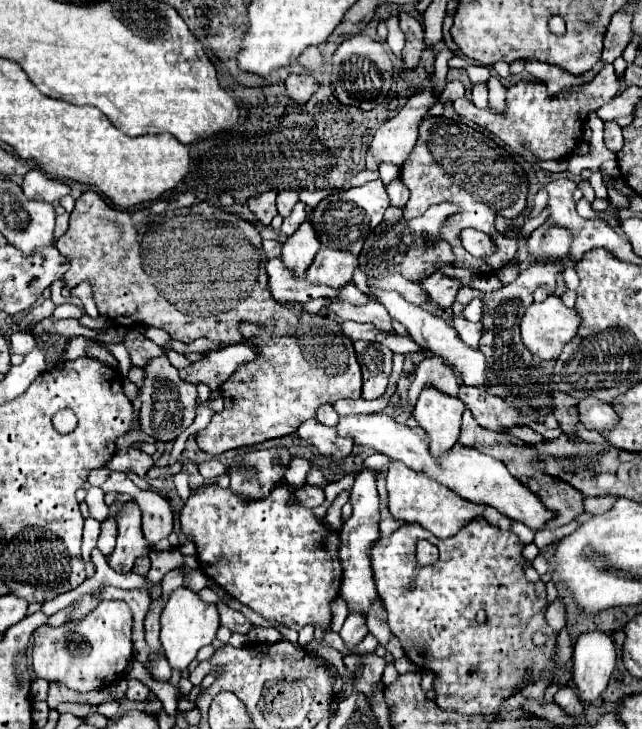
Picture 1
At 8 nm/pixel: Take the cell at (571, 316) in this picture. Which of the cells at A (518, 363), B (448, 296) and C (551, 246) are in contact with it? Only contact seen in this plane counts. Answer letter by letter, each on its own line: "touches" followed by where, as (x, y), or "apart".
A: touches (523, 342)
B: apart
C: apart

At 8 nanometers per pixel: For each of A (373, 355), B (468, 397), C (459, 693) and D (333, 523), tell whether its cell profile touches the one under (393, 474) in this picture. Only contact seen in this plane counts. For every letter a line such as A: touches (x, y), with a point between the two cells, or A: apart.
A: apart
B: apart
C: touches (436, 535)
D: apart

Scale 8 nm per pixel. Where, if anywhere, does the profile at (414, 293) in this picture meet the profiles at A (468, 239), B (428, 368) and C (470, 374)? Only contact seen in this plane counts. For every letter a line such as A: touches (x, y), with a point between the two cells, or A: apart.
A: apart
B: apart
C: touches (398, 294)

